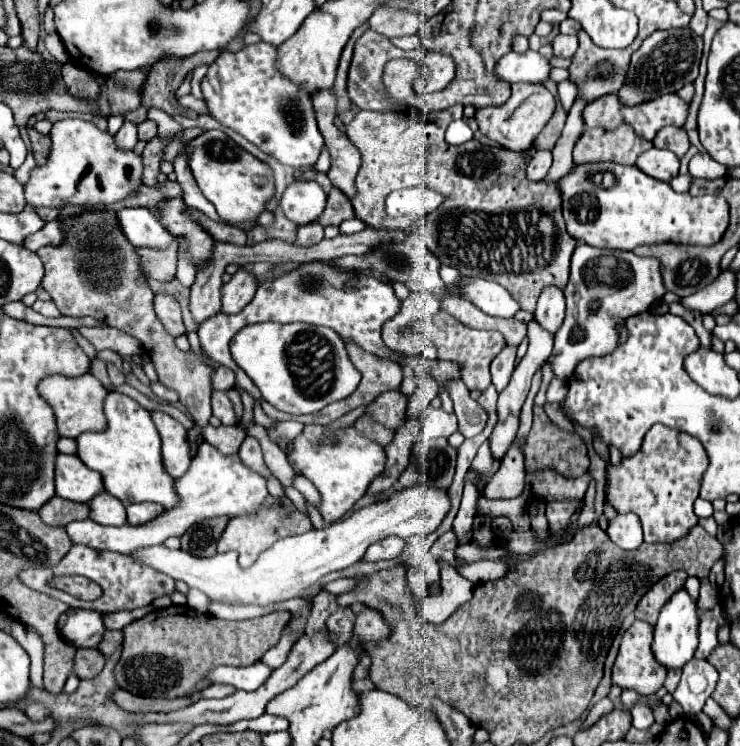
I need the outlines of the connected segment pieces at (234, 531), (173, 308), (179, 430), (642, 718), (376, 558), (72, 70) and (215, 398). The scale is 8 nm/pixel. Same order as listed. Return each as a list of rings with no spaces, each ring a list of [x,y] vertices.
[[[268,498],[268,504],[264,504],[264,508],[256,514],[256,516],[238,516],[238,518],[230,518],[228,528],[224,530],[224,536],[220,538],[218,544],[218,552],[228,552],[228,550],[236,550],[240,554],[240,564],[248,564],[254,562],[258,558],[260,552],[268,550],[276,540],[286,538],[286,536],[294,536],[294,534],[304,534],[312,528],[310,518],[300,514],[294,504],[288,498]]]
[[[164,292],[154,294],[154,310],[158,314],[158,318],[162,320],[164,328],[172,334],[172,336],[180,336],[184,334],[184,324],[182,324],[182,312],[180,312],[180,302]]]
[[[152,412],[152,420],[162,438],[162,460],[170,476],[180,478],[192,464],[188,430],[166,412]]]
[[[636,704],[632,710],[632,726],[634,728],[640,728],[640,730],[646,730],[652,722],[654,722],[654,716],[652,716],[652,710],[644,704]]]
[[[388,536],[372,546],[368,546],[364,554],[364,562],[380,562],[380,560],[394,560],[402,554],[404,550],[404,540],[398,536]]]
[[[72,62],[62,64],[62,78],[68,86],[68,90],[74,96],[82,96],[82,98],[96,98],[100,88],[96,84],[96,80],[92,78],[92,74]]]
[[[212,390],[212,414],[216,418],[220,418],[224,426],[238,422],[236,416],[234,416],[234,410],[232,410],[232,402],[228,400],[226,390]]]

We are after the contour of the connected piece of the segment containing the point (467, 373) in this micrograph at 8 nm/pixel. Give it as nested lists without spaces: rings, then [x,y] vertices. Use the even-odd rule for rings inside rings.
[[[440,310],[440,322],[432,322],[436,326],[432,326],[432,338],[434,338],[434,346],[438,350],[438,358],[448,358],[448,360],[456,360],[464,366],[464,384],[470,390],[486,390],[490,386],[490,362],[494,360],[494,356],[500,352],[500,348],[506,344],[504,336],[500,332],[492,332],[492,330],[474,330],[468,328],[464,324],[460,324],[454,316],[446,314]]]

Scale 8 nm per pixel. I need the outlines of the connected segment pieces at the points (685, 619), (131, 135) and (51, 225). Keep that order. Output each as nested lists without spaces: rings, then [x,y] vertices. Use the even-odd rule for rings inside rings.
[[[680,588],[672,594],[672,600],[664,604],[660,618],[656,622],[656,632],[654,632],[654,642],[652,650],[656,660],[660,660],[666,668],[682,668],[692,656],[698,646],[698,604],[692,600],[686,588]]]
[[[124,122],[122,128],[120,128],[118,134],[116,134],[116,142],[118,142],[122,148],[134,148],[136,142],[138,142],[138,136],[136,136],[136,124]]]
[[[52,220],[52,222],[48,222],[42,230],[26,236],[24,248],[36,252],[38,248],[48,246],[48,244],[60,244],[62,238],[64,238],[64,232],[60,230],[60,222],[58,222],[58,220]]]

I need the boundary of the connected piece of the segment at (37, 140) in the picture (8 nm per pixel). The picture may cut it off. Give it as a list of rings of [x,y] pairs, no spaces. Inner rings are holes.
[[[28,128],[28,136],[30,136],[30,142],[32,142],[32,154],[36,158],[36,164],[44,164],[44,160],[48,158],[48,136],[40,134],[36,128]]]

